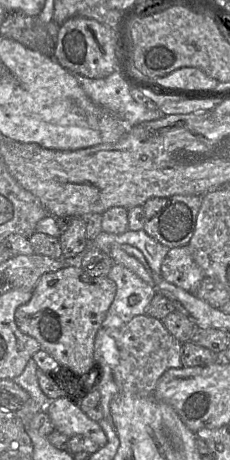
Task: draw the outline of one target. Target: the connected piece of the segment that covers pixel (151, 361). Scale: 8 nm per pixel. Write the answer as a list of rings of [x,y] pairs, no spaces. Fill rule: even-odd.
[[[147,314],[137,315],[114,330],[117,331],[112,338],[119,354],[119,363],[113,369],[113,378],[121,394],[136,397],[152,396],[164,372],[171,368],[183,367],[183,344],[165,328],[161,320]]]

